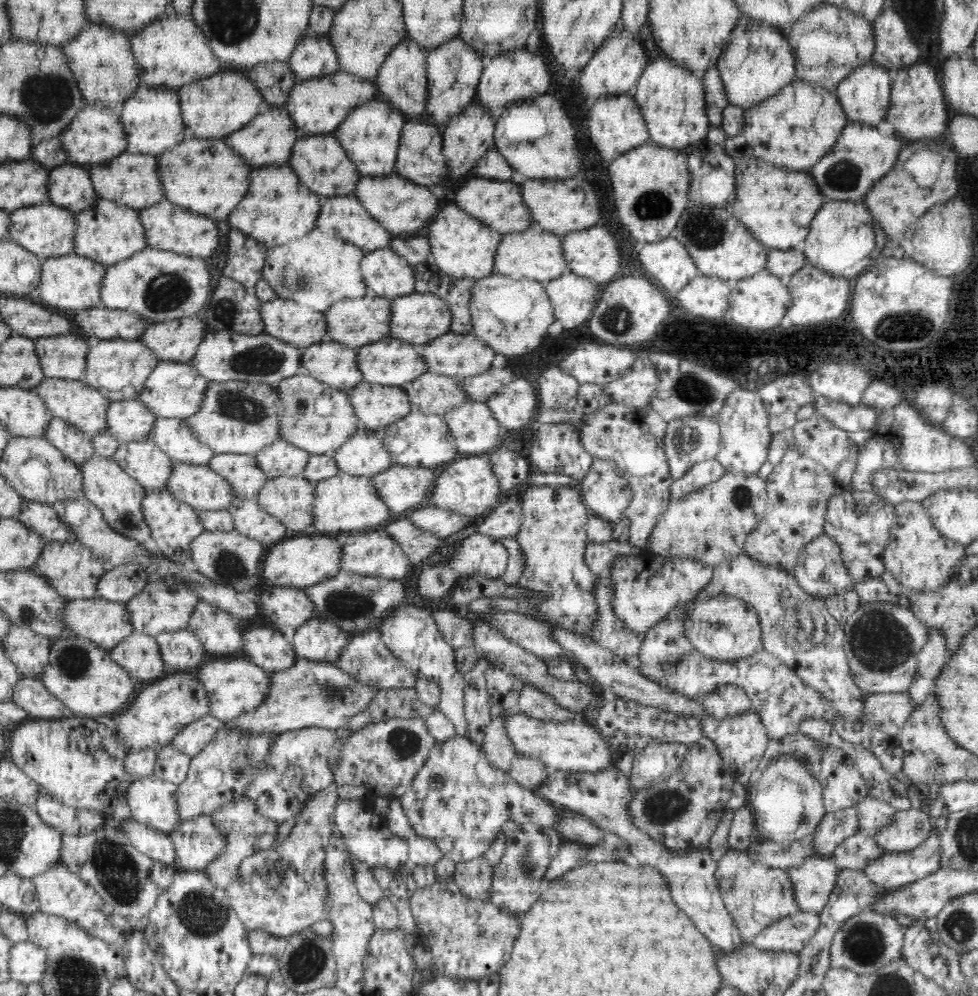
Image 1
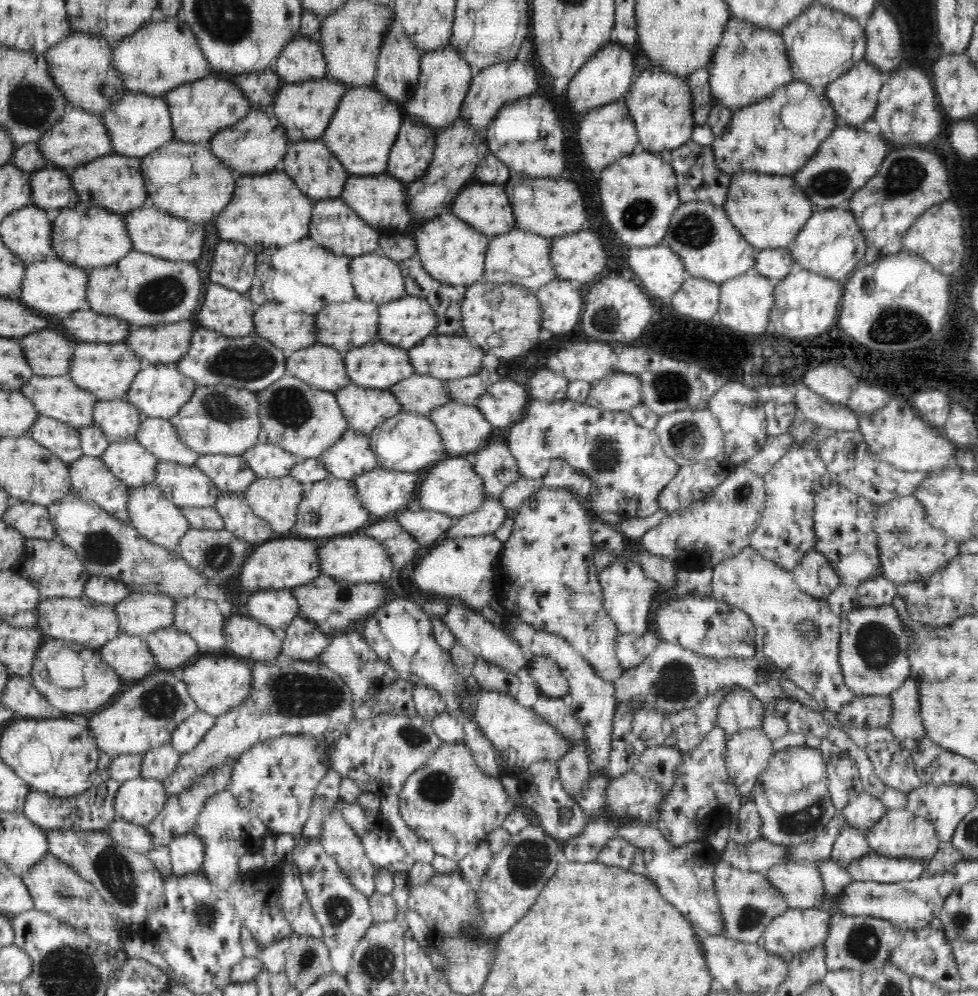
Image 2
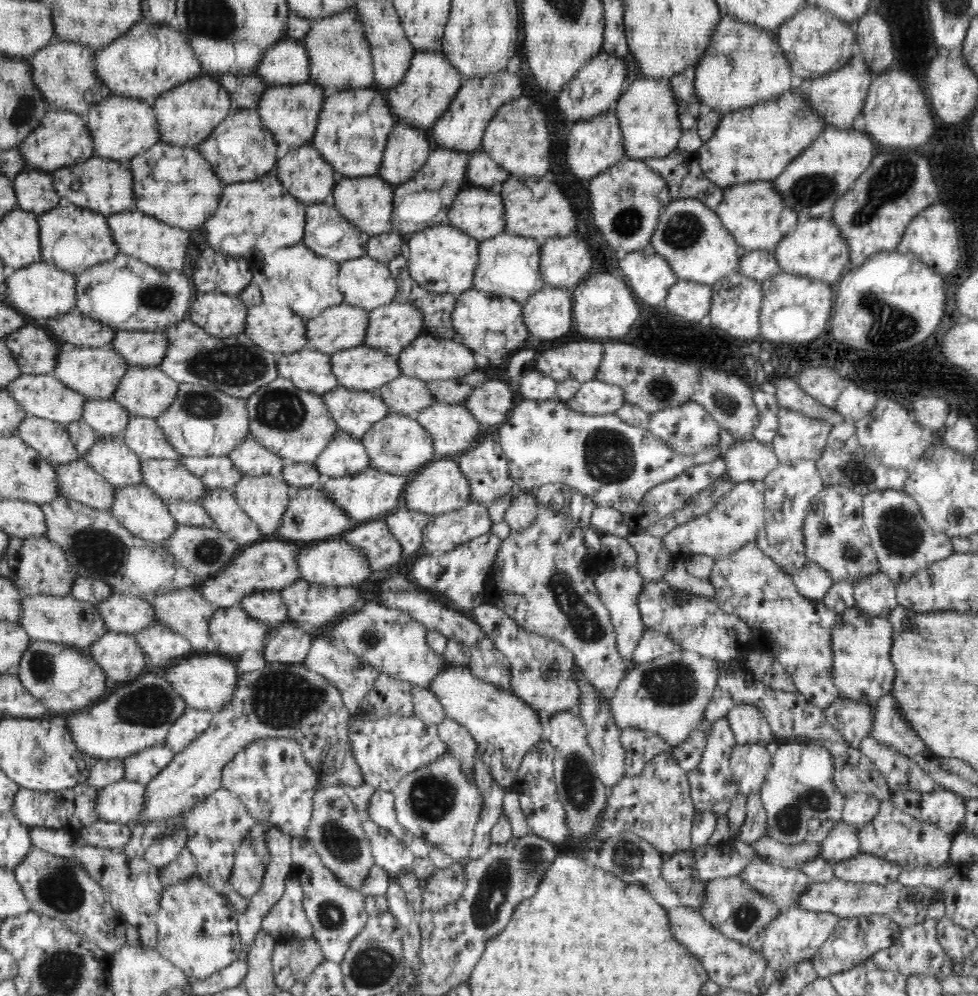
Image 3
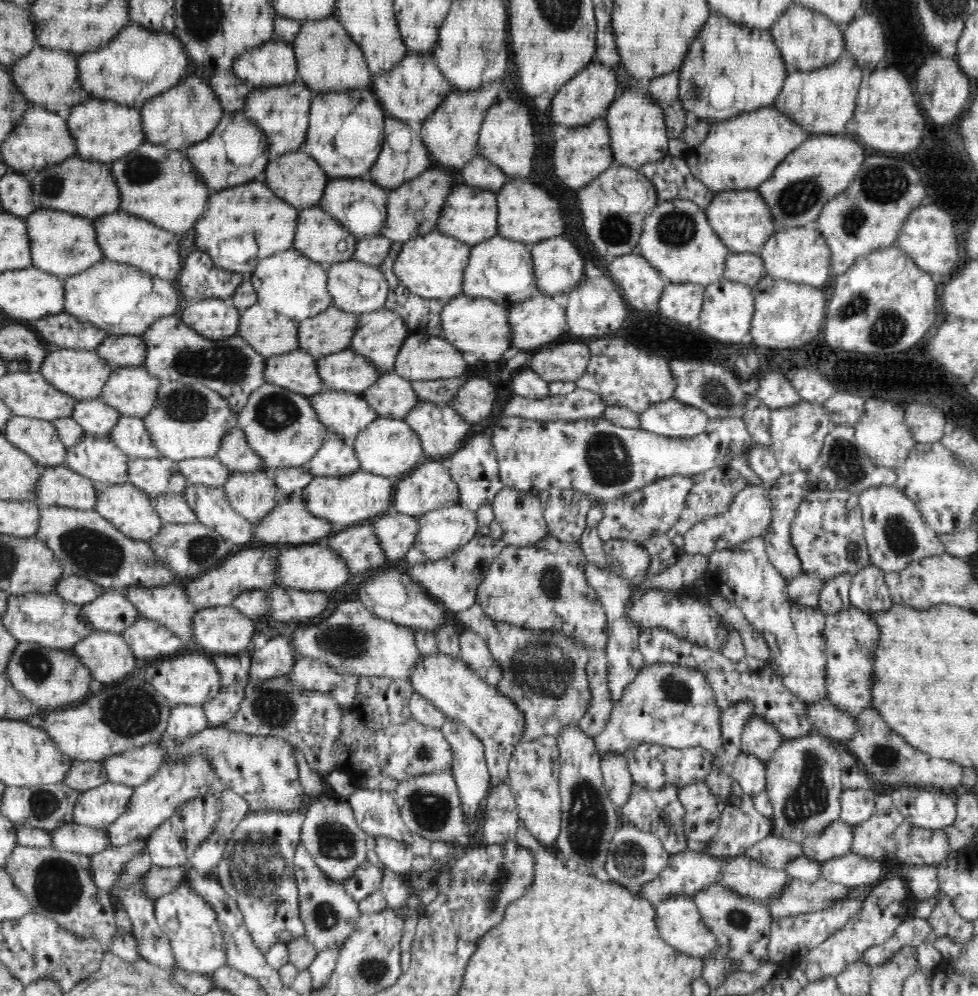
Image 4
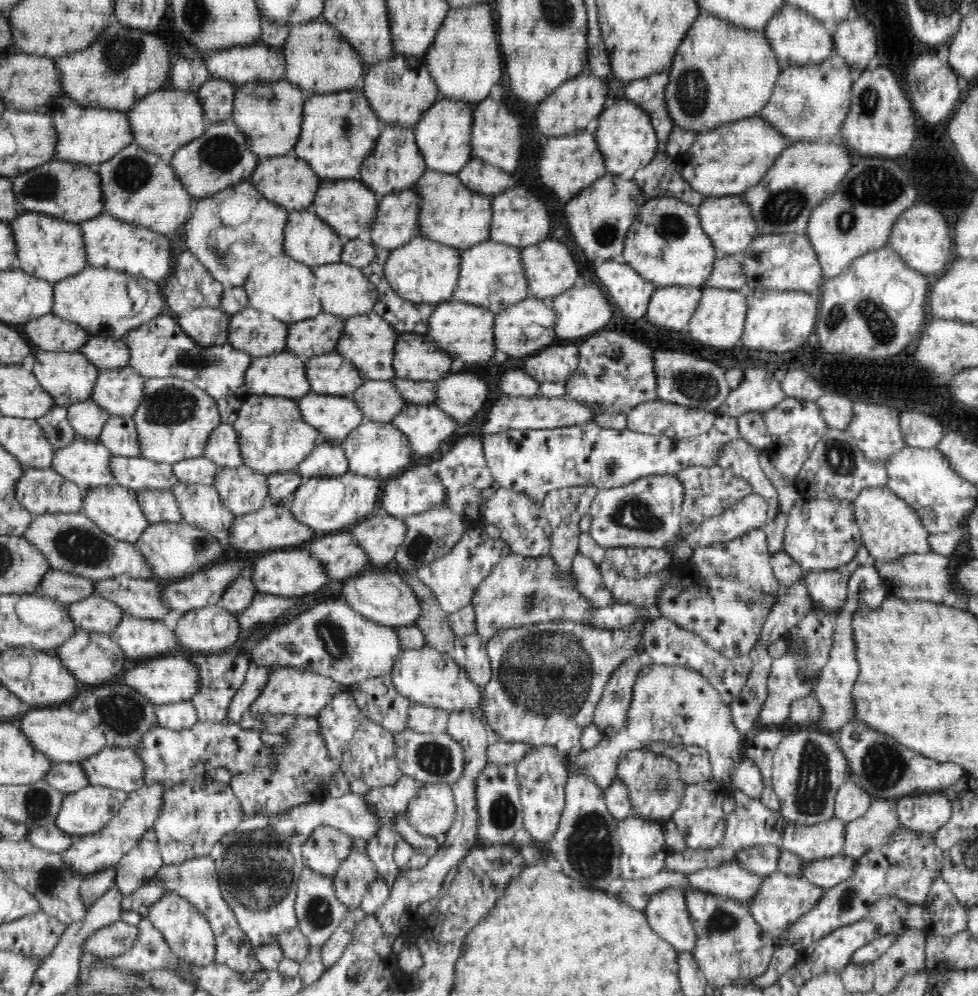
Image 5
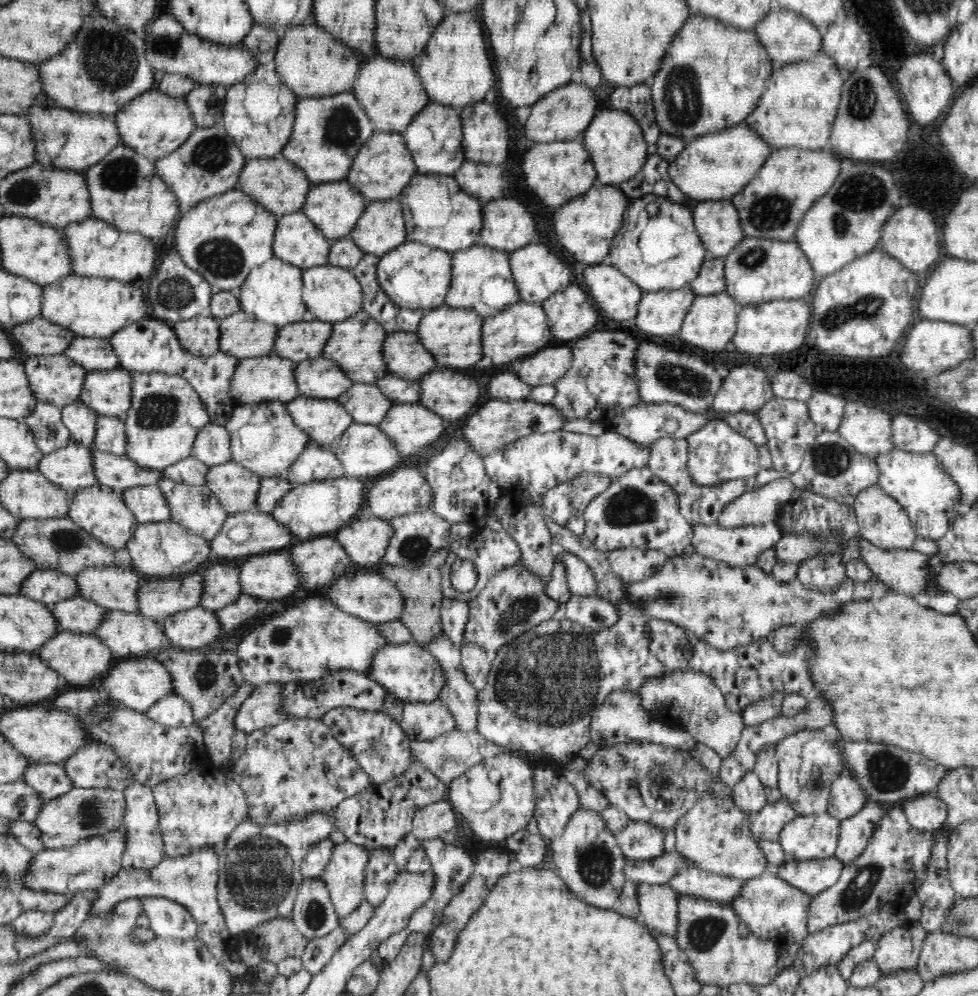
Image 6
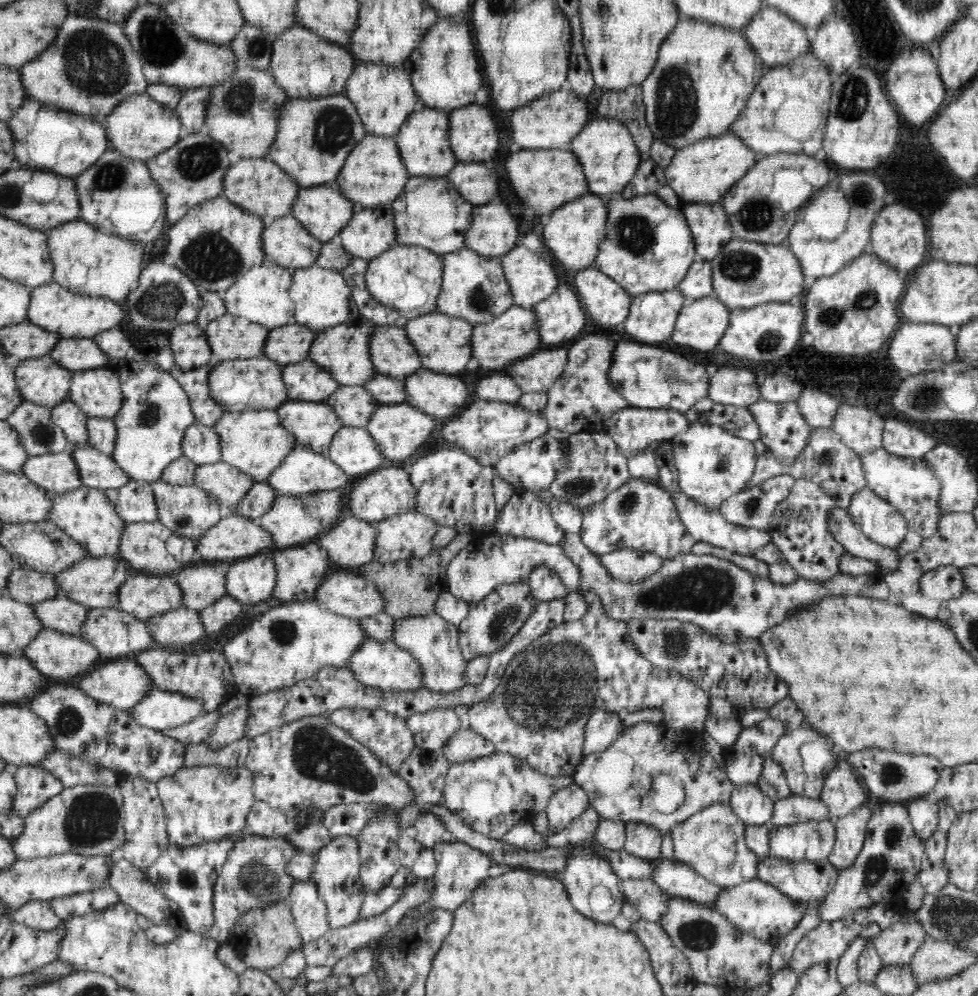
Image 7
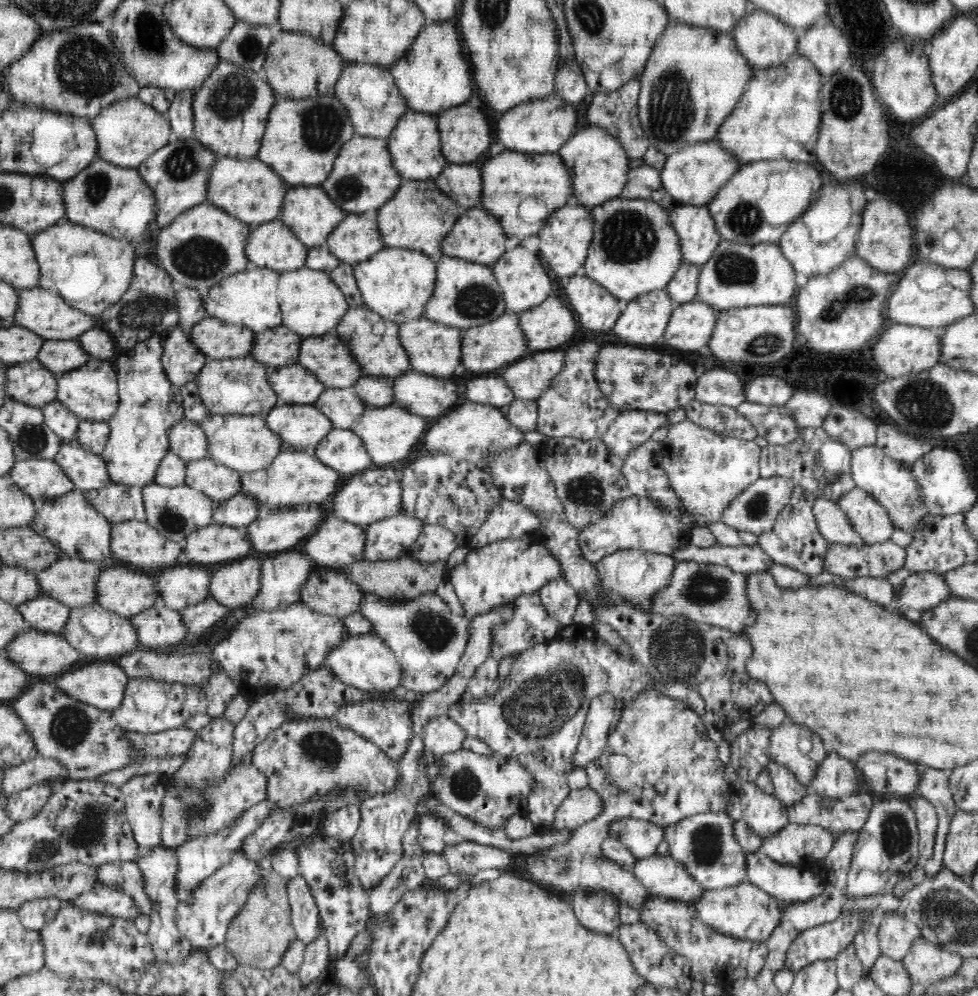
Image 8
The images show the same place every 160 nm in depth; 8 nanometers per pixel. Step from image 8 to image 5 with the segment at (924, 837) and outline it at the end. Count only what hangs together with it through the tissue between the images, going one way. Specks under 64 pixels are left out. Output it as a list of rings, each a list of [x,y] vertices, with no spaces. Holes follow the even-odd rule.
[[[943,793],[908,795],[895,801],[898,820],[916,833],[935,834],[953,815],[950,799]]]

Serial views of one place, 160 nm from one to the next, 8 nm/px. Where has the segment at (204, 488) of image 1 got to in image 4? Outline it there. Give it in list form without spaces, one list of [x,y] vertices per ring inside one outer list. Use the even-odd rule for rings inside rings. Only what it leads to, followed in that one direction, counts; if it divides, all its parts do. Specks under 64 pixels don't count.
[[[162,456],[129,458],[128,478],[128,482],[151,496],[166,493],[184,495],[190,483],[180,472],[178,462]]]

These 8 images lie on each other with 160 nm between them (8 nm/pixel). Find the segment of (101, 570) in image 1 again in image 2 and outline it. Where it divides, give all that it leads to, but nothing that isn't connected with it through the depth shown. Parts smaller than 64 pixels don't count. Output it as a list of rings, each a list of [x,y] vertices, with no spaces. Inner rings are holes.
[[[57,537],[48,541],[26,539],[25,550],[16,570],[23,578],[30,580],[45,599],[83,597],[86,582],[91,578],[74,550],[66,547],[62,539]]]

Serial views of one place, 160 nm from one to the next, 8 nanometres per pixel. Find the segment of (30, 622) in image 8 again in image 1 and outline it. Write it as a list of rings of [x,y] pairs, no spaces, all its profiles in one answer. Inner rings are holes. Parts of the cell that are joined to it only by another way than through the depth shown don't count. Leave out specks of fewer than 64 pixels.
[[[168,575],[164,580],[150,580],[142,593],[126,604],[126,609],[130,613],[130,624],[135,632],[155,637],[163,632],[186,629],[194,606],[201,601],[202,599],[193,592],[191,586],[177,580],[174,575]]]

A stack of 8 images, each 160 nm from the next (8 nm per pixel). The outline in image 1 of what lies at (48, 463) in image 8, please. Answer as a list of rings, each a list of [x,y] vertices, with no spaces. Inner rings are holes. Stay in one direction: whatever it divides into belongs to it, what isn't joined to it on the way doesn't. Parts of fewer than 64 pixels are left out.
[[[150,438],[119,443],[112,458],[146,490],[166,489],[174,462]]]

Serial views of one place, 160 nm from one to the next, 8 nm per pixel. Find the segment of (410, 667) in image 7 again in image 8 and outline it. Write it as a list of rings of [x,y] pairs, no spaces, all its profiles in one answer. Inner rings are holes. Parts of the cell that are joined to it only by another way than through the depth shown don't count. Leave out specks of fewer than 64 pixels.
[[[372,633],[364,635],[349,635],[344,642],[334,646],[327,655],[324,667],[334,673],[340,682],[356,689],[367,691],[391,691],[402,682],[402,666],[392,653],[392,650]]]

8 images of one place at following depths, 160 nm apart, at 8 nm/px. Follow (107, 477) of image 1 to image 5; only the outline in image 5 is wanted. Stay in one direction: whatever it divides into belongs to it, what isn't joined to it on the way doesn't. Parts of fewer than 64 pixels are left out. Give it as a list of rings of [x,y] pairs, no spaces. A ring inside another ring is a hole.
[[[52,467],[26,469],[14,488],[13,496],[33,516],[83,511],[83,490]]]

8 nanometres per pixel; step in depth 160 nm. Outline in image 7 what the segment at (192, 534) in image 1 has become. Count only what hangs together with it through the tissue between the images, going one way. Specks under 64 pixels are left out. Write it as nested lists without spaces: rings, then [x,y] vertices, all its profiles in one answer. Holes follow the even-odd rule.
[[[82,485],[76,490],[52,496],[49,518],[65,534],[87,551],[87,557],[100,558],[119,553],[122,532],[126,523],[108,501],[105,491]]]

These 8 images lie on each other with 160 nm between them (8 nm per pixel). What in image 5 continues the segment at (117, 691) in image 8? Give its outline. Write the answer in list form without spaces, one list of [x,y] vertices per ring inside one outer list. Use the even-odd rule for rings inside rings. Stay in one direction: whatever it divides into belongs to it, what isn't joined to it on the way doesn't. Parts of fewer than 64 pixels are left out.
[[[171,653],[160,659],[146,662],[146,664],[134,665],[134,668],[126,670],[123,679],[126,685],[136,689],[142,697],[148,698],[148,701],[154,706],[158,706],[190,701],[200,686],[200,675],[198,674],[197,667],[191,660],[188,660],[188,654],[184,656]]]

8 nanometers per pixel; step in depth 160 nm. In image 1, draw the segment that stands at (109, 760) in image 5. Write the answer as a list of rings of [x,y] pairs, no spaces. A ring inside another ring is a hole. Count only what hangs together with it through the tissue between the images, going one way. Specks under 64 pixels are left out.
[[[168,743],[162,745],[156,754],[153,774],[178,786],[186,780],[190,762],[191,757]]]

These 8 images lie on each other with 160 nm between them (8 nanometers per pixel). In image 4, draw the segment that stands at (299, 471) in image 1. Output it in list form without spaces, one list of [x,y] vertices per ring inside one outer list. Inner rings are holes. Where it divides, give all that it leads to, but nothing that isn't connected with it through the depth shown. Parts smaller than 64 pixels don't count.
[[[238,426],[222,438],[216,457],[231,472],[246,473],[260,470],[267,472],[262,468],[262,459],[250,448],[246,435]]]

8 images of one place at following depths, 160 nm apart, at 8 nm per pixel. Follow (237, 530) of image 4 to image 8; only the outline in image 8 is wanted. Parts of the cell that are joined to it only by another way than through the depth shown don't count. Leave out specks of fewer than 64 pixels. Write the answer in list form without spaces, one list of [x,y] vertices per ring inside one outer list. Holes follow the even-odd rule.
[[[154,482],[142,487],[142,498],[144,499],[144,509],[146,509],[147,524],[172,542],[184,544],[190,534],[214,523],[215,502],[204,493],[186,484],[167,487]]]

